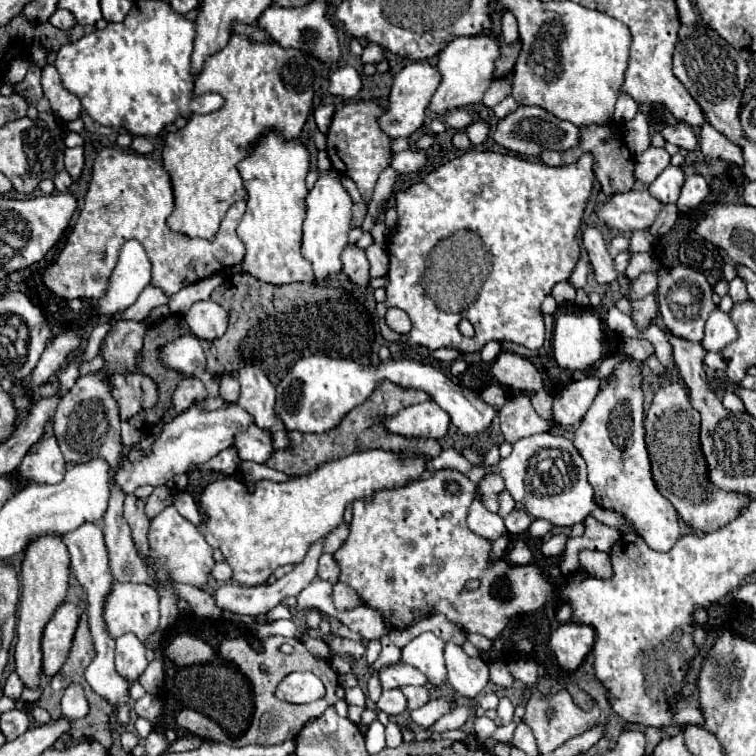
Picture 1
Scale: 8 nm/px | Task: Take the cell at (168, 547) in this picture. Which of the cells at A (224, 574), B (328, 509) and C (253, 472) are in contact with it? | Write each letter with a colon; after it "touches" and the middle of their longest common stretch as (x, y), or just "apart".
A: touches (211, 570)
B: touches (205, 537)
C: apart

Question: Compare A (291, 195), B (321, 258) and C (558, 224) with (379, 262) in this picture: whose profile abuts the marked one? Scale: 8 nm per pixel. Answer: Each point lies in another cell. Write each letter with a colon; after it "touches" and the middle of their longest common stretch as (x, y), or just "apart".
A: apart
B: apart
C: touches (389, 259)

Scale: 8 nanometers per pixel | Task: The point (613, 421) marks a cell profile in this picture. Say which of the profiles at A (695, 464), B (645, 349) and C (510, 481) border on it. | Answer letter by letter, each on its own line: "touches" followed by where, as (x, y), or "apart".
A: touches (651, 471)
B: touches (634, 359)
C: touches (586, 470)

